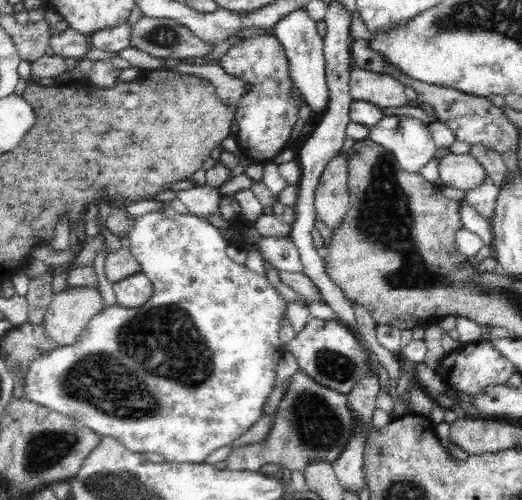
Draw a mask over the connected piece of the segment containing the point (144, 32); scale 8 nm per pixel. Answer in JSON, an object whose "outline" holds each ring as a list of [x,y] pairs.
{"outline":[[[141,17],[129,30],[129,47],[147,52],[153,58],[186,61],[205,56],[212,46],[197,39],[187,27],[174,20]]]}

